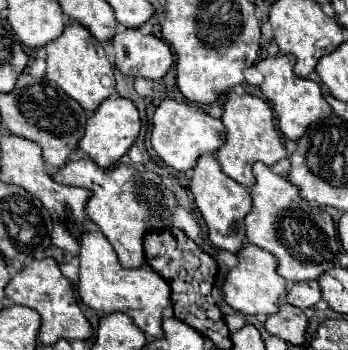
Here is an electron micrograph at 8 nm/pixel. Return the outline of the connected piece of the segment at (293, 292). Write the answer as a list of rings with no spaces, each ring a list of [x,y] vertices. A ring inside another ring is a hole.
[[[316,280],[308,282],[290,282],[286,290],[286,302],[298,308],[312,308],[322,298],[320,286]]]

